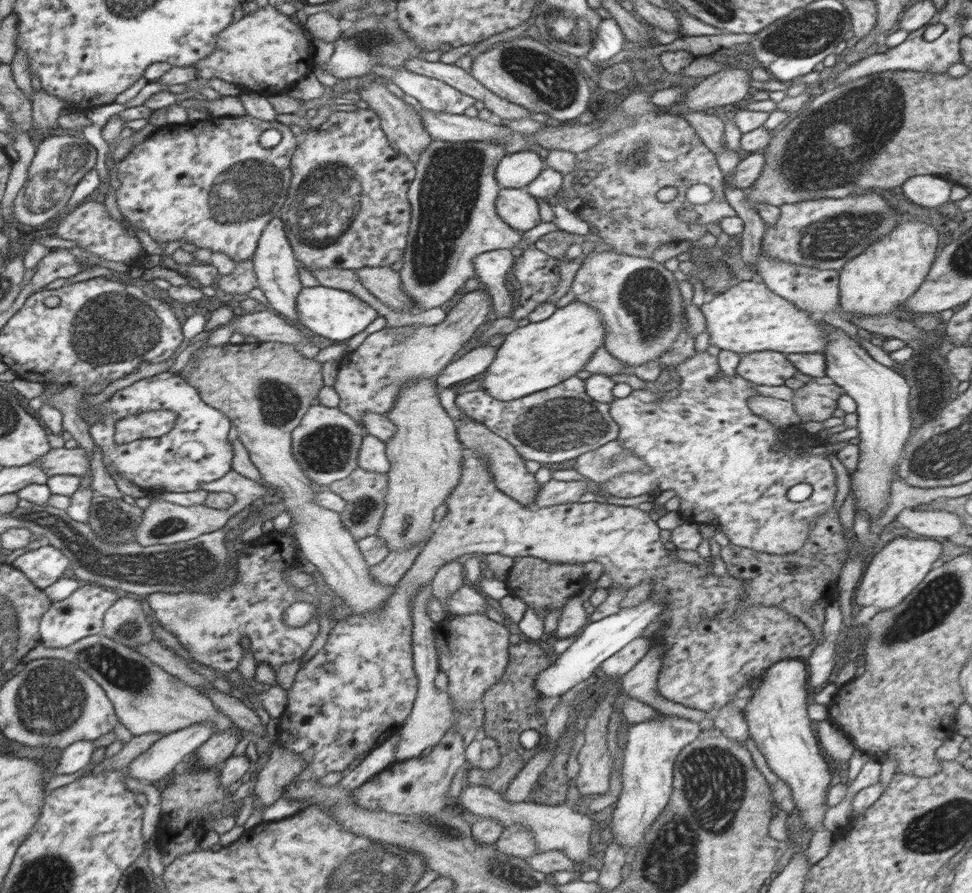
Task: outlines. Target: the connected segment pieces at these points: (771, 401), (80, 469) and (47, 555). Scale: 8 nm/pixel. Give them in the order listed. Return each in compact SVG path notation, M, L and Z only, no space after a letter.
M756 395L747 400L747 405L756 416L765 418L776 428L798 426L801 423L801 418L794 412L791 400Z
M78 446L75 448L53 448L46 455L35 460L43 471L53 476L84 476L90 471L90 458L86 450Z
M49 543L18 556L11 564L30 577L42 590L63 577L69 565L70 559L64 556L63 551L50 546Z

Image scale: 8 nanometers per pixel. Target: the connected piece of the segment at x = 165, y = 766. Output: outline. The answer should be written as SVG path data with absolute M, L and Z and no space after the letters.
M196 723L192 727L163 735L129 764L129 776L145 784L164 778L186 755L194 753L212 734L212 723Z

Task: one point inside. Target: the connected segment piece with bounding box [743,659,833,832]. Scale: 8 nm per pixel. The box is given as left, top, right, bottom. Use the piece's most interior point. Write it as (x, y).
(777, 717)

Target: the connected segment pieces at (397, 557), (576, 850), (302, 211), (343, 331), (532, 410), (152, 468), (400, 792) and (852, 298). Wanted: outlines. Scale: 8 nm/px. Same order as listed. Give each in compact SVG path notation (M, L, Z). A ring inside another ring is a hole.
M410 548L400 552L391 551L384 561L370 567L370 576L382 586L396 587L399 580L414 565L420 552L421 548Z
M484 785L464 786L464 808L478 816L489 816L500 821L506 829L513 824L521 824L534 834L537 850L543 853L549 850L563 850L568 858L574 862L582 862L585 868L597 868L601 864L601 857L588 850L590 844L590 832L593 819L589 814L574 811L570 806L561 803L558 806L546 806L540 803L510 802L502 794Z
M362 106L360 109L354 110L354 112L334 111L332 116L320 127L306 134L302 142L298 143L297 149L291 158L290 190L288 196L286 196L285 203L281 205L278 216L284 223L286 236L297 260L300 260L307 270L310 270L310 268L323 269L337 266L359 271L386 265L391 266L394 262L403 258L411 219L411 204L407 198L407 193L410 184L415 180L416 171L414 163L408 160L405 154L399 154L395 148L391 147L385 132L382 131L381 119L372 109Z
M324 285L304 287L296 297L296 312L300 323L317 335L337 343L347 342L352 336L366 330L376 320L377 310L351 292Z
M577 376L516 400L498 400L484 389L478 389L458 394L455 404L464 415L505 438L525 461L556 464L574 460L585 452L617 440L619 435L619 426L609 414L609 404L590 398L585 391L585 380Z
M163 373L151 376L134 382L115 393L96 407L90 407L85 411L86 406L83 399L83 406L79 406L79 413L88 422L94 422L89 428L89 433L97 446L102 448L103 462L110 474L120 473L123 479L129 480L141 493L150 496L159 495L162 492L200 492L200 489L215 480L222 479L228 472L236 472L236 444L232 444L232 421L226 413L209 405L202 399L202 392L196 388L190 380L184 380L179 374ZM151 410L173 410L177 414L174 426L165 435L158 438L141 438L126 444L115 442L115 426L121 418L130 414L140 414ZM98 414L106 414L104 419L97 419Z
M458 724L452 725L442 737L442 740L433 746L432 751L424 756L422 759L410 759L400 763L394 762L392 765L379 772L368 779L364 784L358 788L353 789L351 798L356 800L356 803L362 809L370 811L384 811L386 813L406 815L406 816L420 816L420 815L434 815L442 813L444 806L450 802L449 788L454 780L456 770L466 762L465 748L464 748L464 732Z
M903 219L890 234L873 242L839 271L839 303L853 316L893 314L924 282L939 252L936 229L926 222Z

